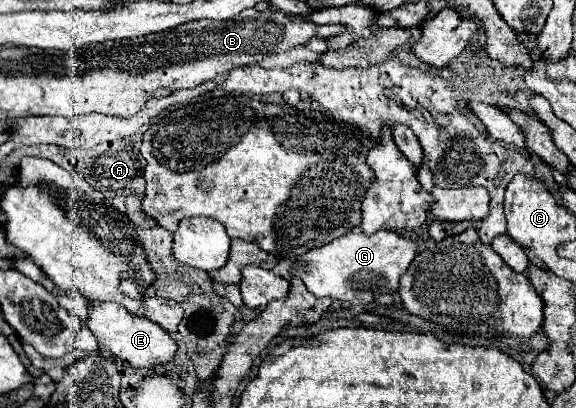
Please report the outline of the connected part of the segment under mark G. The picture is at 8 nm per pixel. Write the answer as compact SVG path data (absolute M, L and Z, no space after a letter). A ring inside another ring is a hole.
M378 230L372 236L362 232L348 232L334 242L300 256L296 260L296 268L306 288L318 298L330 296L332 300L372 304L374 296L398 290L398 280L408 270L416 254L418 244L392 230Z

